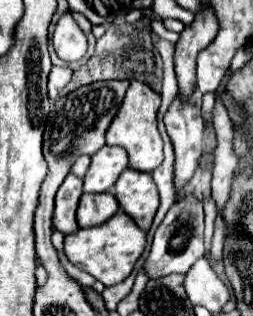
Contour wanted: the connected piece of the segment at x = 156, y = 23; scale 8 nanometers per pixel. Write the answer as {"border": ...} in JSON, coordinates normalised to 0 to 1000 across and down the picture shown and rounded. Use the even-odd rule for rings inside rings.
{"border":[[[632,57],[597,60],[597,89],[609,104],[652,127],[680,136],[696,136],[708,123],[708,108],[664,98],[644,76],[644,63]]]}

